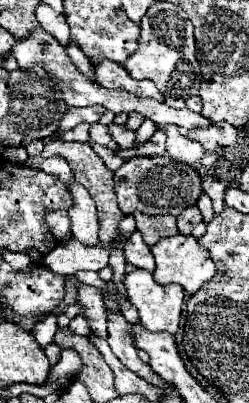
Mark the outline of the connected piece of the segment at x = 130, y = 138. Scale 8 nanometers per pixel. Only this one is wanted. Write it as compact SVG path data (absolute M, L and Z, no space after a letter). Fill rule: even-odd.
M110 123L108 131L112 135L112 139L116 139L120 149L130 149L132 145L136 145L136 131L128 129L126 125L118 125L118 123Z

